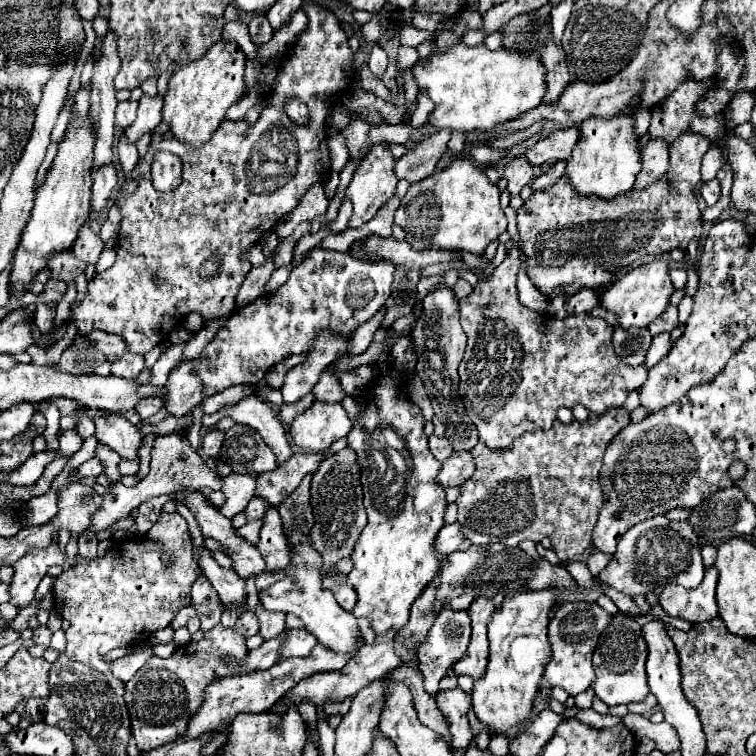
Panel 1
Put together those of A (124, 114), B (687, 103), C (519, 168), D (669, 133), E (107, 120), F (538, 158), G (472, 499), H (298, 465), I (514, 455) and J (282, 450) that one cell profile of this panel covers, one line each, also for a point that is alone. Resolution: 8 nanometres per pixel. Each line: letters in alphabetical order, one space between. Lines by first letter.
A
B D
C
E
F
G I
H
J

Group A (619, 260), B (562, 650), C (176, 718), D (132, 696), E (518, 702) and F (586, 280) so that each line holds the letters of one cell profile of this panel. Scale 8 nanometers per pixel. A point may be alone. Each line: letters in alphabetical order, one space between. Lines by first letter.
A F
B
C D
E

